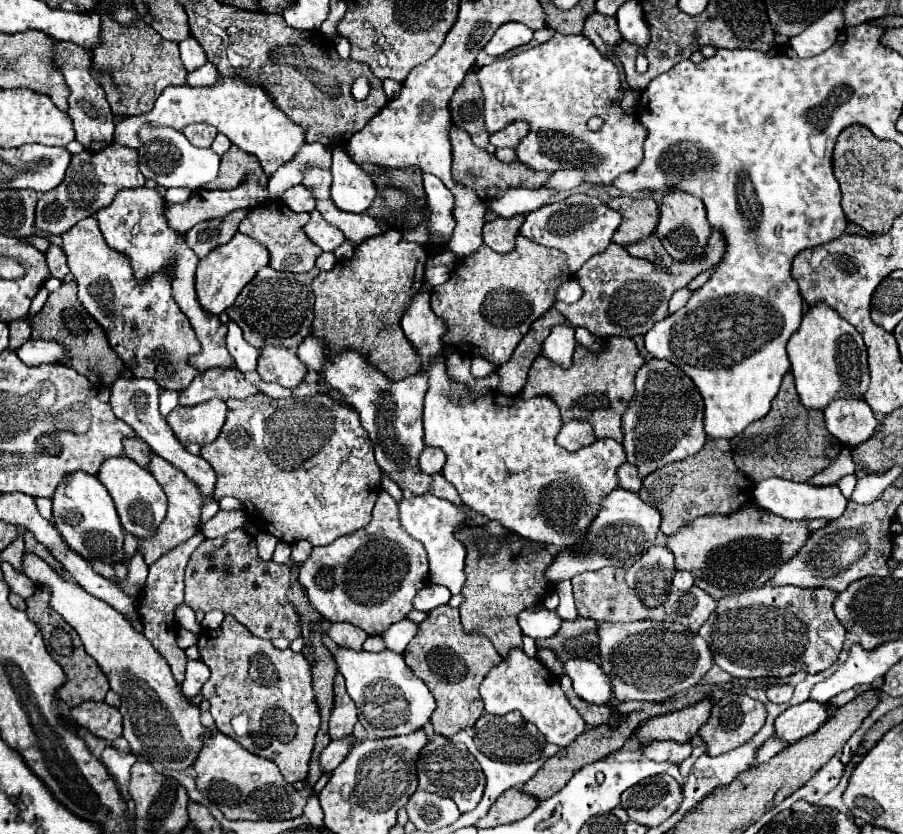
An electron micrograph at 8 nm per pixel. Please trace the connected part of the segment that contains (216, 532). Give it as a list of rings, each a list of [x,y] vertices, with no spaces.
[[[240,506],[236,510],[220,510],[210,522],[206,522],[202,526],[202,534],[206,538],[218,538],[218,536],[224,536],[230,530],[242,528],[246,524],[246,520],[248,518],[246,518],[244,506]]]

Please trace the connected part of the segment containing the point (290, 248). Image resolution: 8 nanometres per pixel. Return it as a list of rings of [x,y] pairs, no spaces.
[[[264,202],[262,206],[252,208],[252,212],[242,220],[240,232],[254,238],[262,246],[266,246],[270,254],[270,268],[282,270],[282,272],[308,272],[314,268],[316,258],[322,254],[322,250],[310,242],[310,238],[304,234],[304,226],[308,222],[308,214],[296,214],[292,212],[284,202]]]

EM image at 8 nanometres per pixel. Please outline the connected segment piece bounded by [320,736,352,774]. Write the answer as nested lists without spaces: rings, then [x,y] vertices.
[[[352,736],[344,738],[344,740],[330,742],[330,744],[322,750],[322,754],[320,754],[320,766],[322,766],[322,772],[324,772],[324,774],[330,774],[330,772],[344,760],[344,756],[346,756],[348,750],[350,750],[350,740],[352,740]]]

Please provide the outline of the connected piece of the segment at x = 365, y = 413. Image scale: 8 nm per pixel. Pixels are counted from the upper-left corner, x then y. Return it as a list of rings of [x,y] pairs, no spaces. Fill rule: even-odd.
[[[314,334],[302,340],[298,346],[298,358],[308,372],[318,374],[320,386],[340,392],[344,400],[358,412],[362,426],[374,442],[376,462],[382,472],[390,476],[402,490],[426,494],[432,478],[418,468],[418,456],[424,448],[422,400],[426,394],[426,376],[416,374],[404,380],[392,380],[374,364],[366,362],[366,356],[358,354],[356,350],[342,350],[342,354],[334,354],[322,340],[314,338]]]

